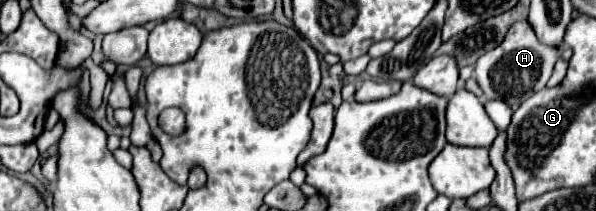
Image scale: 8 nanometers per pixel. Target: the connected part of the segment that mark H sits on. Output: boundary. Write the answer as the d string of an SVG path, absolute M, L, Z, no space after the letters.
M519 20L507 30L503 42L497 48L485 52L477 60L473 78L479 82L485 98L505 100L507 104L513 106L521 104L523 100L545 88L557 58L559 58L559 48L541 44L533 32L533 26L527 20Z

